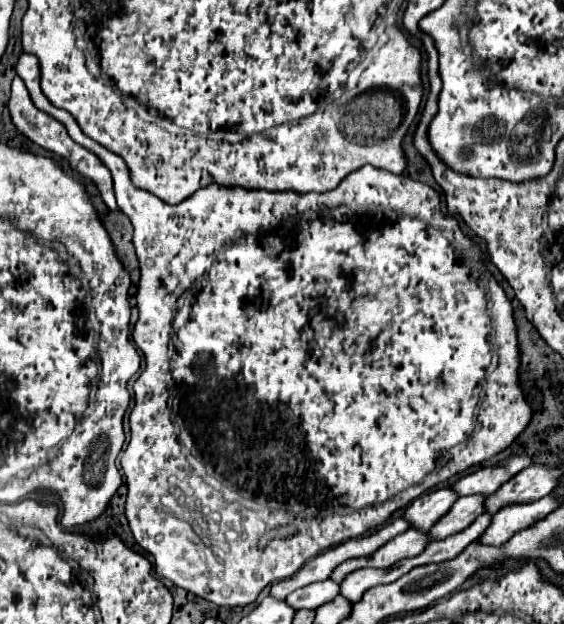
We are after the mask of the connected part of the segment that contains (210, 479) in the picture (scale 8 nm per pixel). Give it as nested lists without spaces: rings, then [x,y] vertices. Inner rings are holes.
[[[24,52],[18,58],[16,74],[24,80],[36,108],[62,122],[74,142],[94,152],[104,162],[114,180],[116,202],[134,224],[134,246],[142,276],[136,298],[140,318],[134,326],[132,338],[144,354],[146,368],[134,382],[136,404],[130,412],[132,436],[128,448],[120,456],[120,464],[128,486],[126,518],[130,522],[130,530],[136,542],[154,556],[154,566],[158,562],[158,578],[166,578],[218,606],[252,604],[266,584],[290,578],[308,558],[328,550],[330,546],[362,536],[366,530],[386,522],[396,510],[408,506],[414,498],[438,482],[446,482],[466,468],[490,460],[508,448],[512,440],[528,426],[532,410],[526,404],[518,384],[518,340],[510,300],[494,278],[490,278],[486,286],[486,276],[480,270],[478,246],[474,248],[456,220],[440,212],[440,196],[428,184],[408,176],[396,176],[374,166],[362,166],[360,170],[350,172],[344,182],[340,182],[340,188],[324,194],[244,190],[240,186],[228,190],[226,186],[212,184],[192,194],[192,198],[172,206],[150,192],[136,188],[130,182],[126,162],[118,154],[104,150],[104,146],[98,142],[92,142],[92,138],[82,134],[80,126],[76,126],[76,120],[66,110],[60,110],[48,102],[40,90],[40,62],[34,54]],[[488,302],[494,306],[488,308]],[[492,320],[498,366],[488,374],[492,362]],[[172,418],[180,418],[180,422],[188,422],[188,418],[204,422],[204,459],[198,454],[183,453],[182,445],[176,438],[178,422],[172,422]]]

